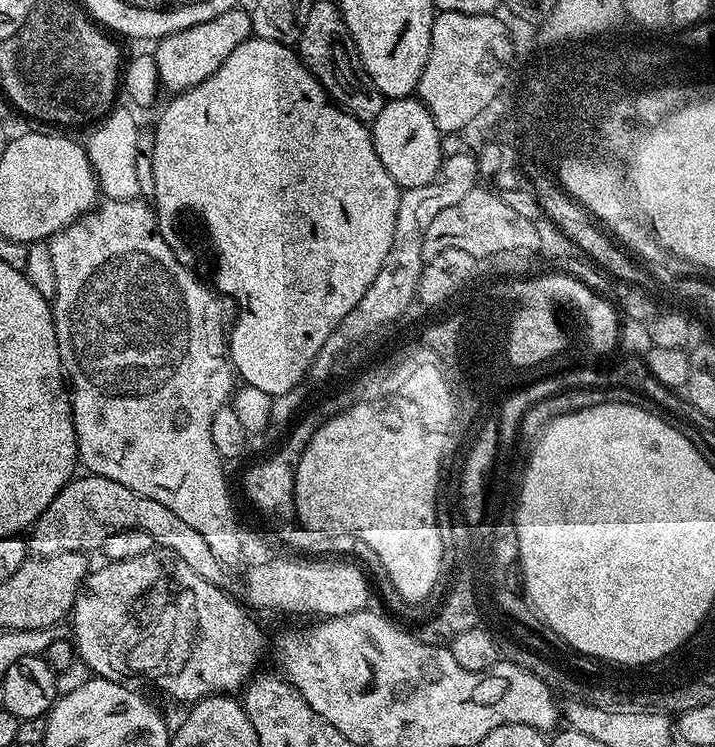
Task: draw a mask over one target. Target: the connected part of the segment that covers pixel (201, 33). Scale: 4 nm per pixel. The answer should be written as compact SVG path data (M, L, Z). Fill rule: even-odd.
M237 6L226 10L226 14L218 14L218 18L210 18L210 22L198 22L198 26L190 26L186 30L178 30L169 36L155 41L154 55L160 87L165 93L179 94L198 86L198 82L206 82L242 42L252 36L252 17L243 7Z

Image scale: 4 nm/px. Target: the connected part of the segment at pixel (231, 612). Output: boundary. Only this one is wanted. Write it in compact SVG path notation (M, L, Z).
M196 574L188 576L185 586L192 588L192 596L196 596L200 624L194 634L192 653L172 688L173 694L180 700L195 702L205 696L239 693L257 671L260 644L256 641L255 622L223 592L221 585L206 582Z

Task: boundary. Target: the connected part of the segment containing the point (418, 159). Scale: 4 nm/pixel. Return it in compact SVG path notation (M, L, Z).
M401 96L387 101L378 114L378 118L371 121L370 131L374 150L386 166L390 178L400 185L401 189L413 188L414 186L426 186L434 174L438 174L442 163L440 152L440 139L442 134L426 106L419 98Z

